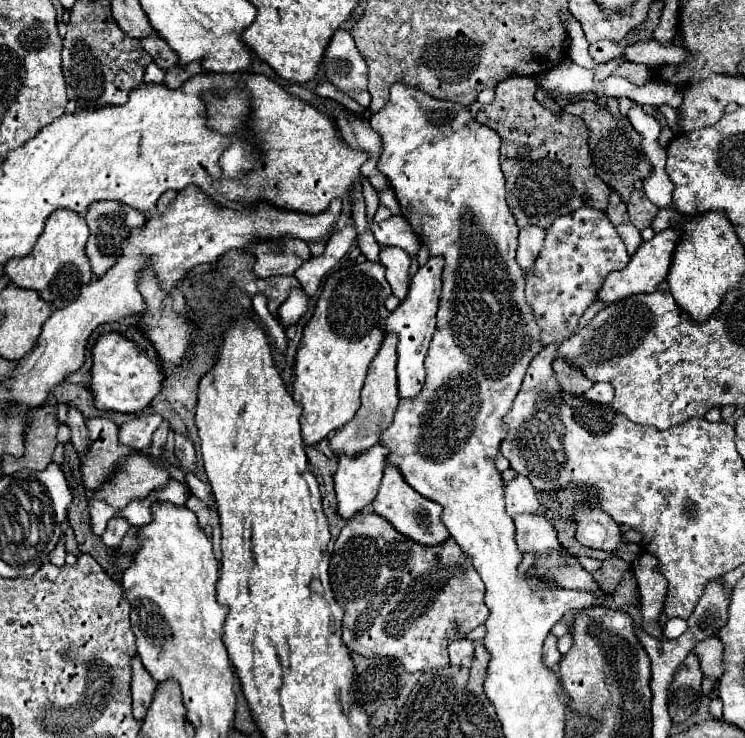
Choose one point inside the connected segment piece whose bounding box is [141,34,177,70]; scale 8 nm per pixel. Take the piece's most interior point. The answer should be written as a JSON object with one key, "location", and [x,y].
{"location":[163,56]}

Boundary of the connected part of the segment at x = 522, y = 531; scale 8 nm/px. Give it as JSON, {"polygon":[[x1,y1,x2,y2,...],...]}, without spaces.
{"polygon":[[519,514,513,518,515,522,515,538,519,550,525,552,535,552,535,556,547,554,551,550,561,548,557,540,555,528,541,516,531,516,531,514]]}

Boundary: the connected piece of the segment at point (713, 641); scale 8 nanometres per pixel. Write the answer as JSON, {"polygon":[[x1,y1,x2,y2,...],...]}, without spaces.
{"polygon":[[707,638,703,642,699,642,693,652,699,656,701,660,701,670,703,674,711,676,713,680,721,678,723,672,723,644,717,638]]}

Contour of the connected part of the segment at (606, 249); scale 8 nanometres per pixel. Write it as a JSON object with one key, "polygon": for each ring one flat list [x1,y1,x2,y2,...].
{"polygon":[[585,206,557,218,547,228,539,258,533,268,527,270,525,296,537,316,537,324,543,330,541,342,547,346,569,338,581,314,593,304,605,276,613,270,621,270,627,262,627,248,615,232,615,226,607,220,605,212]]}

